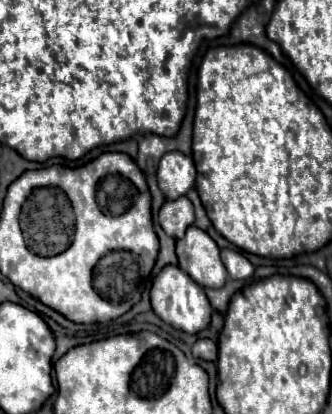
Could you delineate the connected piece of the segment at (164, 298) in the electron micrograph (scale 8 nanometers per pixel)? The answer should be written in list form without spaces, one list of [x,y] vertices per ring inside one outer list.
[[[167,264],[161,268],[161,272],[155,276],[153,286],[151,286],[151,306],[153,312],[167,324],[171,324],[173,328],[179,328],[183,332],[195,334],[203,328],[207,328],[209,320],[211,320],[211,304],[203,292],[203,288],[191,280],[191,276],[187,272],[181,272],[179,266]]]

